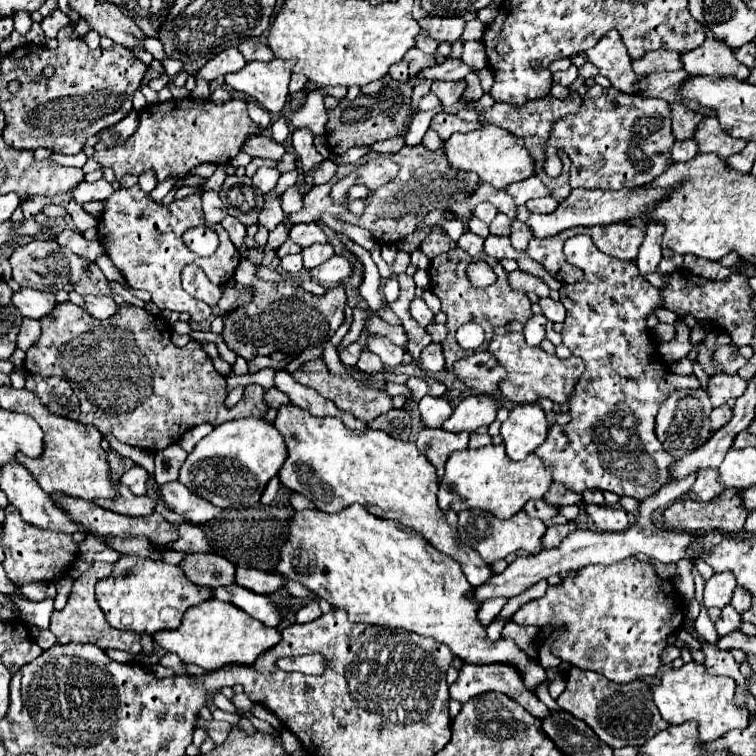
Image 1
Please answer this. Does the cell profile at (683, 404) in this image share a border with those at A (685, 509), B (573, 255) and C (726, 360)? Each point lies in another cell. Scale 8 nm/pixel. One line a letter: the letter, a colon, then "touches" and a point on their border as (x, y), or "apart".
A: apart
B: touches (655, 420)
C: apart

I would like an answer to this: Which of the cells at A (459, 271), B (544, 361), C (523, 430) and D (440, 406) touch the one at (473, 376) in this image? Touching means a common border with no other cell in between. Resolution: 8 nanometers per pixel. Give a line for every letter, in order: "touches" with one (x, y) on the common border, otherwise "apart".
A: touches (467, 356)
B: touches (499, 365)
C: apart
D: apart

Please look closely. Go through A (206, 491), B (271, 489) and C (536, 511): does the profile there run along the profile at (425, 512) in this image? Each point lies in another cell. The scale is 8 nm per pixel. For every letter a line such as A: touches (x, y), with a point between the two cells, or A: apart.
A: touches (284, 444)
B: touches (279, 481)
C: apart

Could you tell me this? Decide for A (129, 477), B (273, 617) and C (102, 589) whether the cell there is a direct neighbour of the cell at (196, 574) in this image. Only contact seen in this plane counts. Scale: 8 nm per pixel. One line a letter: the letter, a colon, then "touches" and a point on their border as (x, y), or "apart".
A: apart
B: touches (222, 585)
C: touches (192, 581)

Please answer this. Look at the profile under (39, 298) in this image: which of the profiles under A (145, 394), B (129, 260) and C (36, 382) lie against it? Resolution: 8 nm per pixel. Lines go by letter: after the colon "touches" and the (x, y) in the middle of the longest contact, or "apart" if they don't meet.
A: touches (49, 313)
B: apart
C: apart

